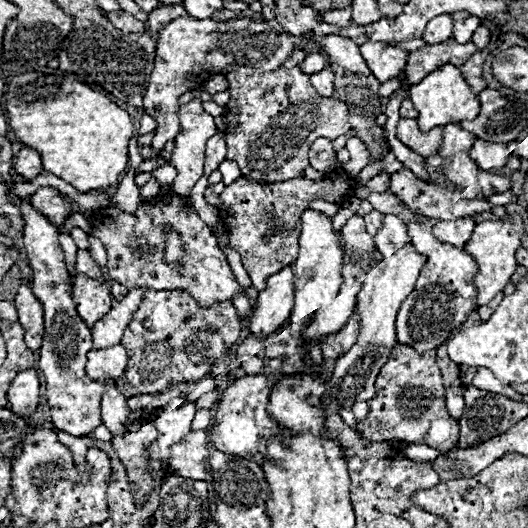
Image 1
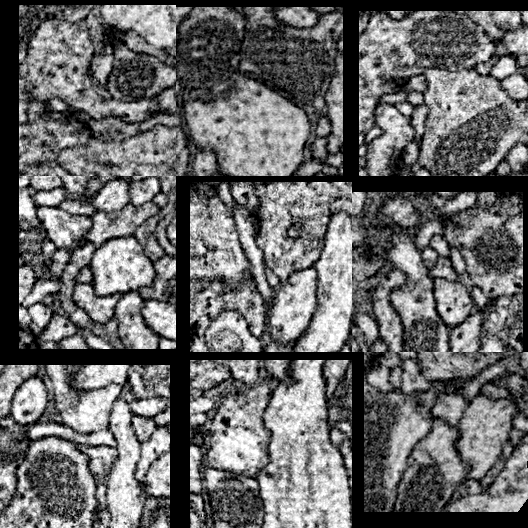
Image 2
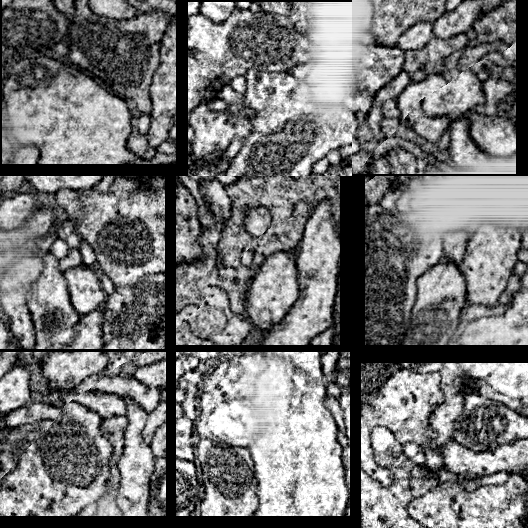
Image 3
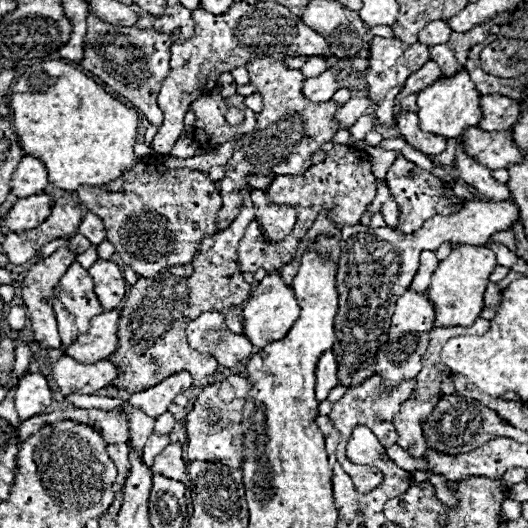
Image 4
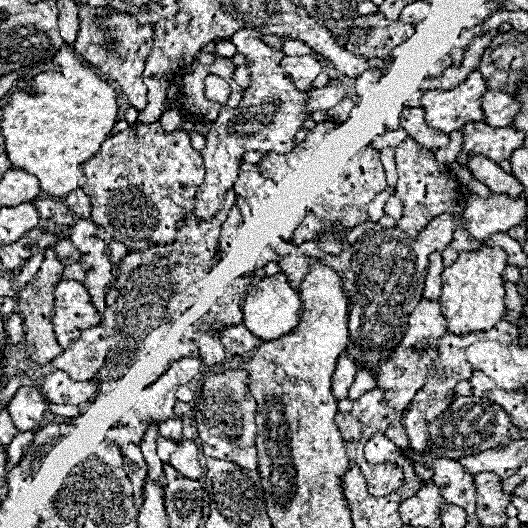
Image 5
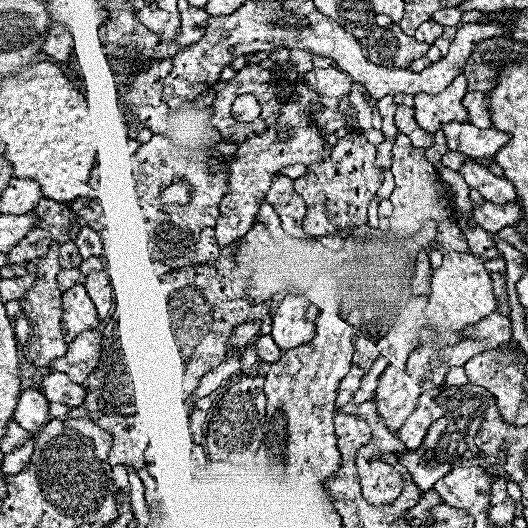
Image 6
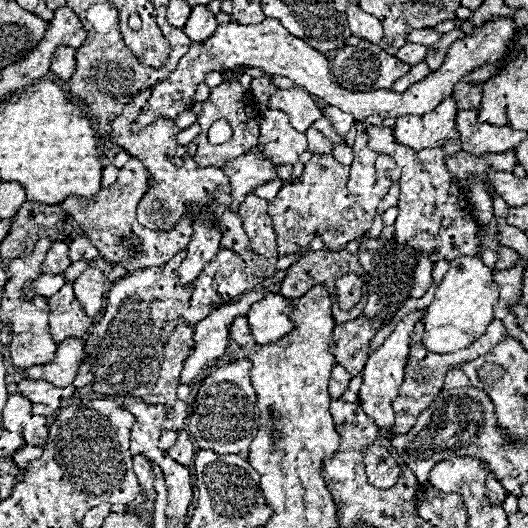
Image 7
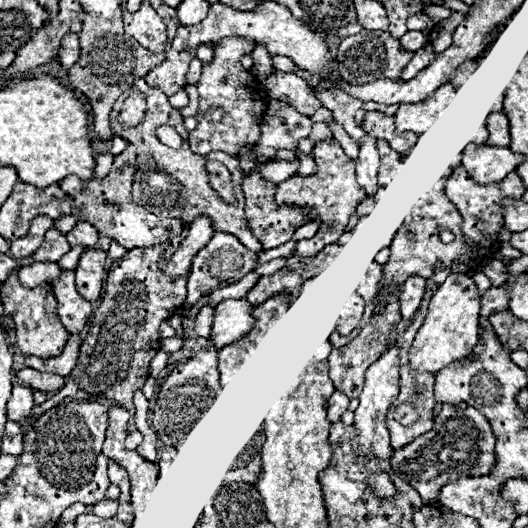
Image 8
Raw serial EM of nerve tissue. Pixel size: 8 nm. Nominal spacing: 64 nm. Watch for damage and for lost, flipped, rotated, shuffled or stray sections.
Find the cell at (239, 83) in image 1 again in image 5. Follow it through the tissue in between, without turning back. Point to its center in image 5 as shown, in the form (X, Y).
(272, 111)

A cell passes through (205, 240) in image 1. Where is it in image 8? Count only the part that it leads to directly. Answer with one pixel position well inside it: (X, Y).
(107, 204)

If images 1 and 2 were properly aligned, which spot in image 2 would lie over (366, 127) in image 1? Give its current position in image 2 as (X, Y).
(45, 290)

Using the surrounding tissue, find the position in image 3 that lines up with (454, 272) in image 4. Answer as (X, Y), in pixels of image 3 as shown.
(478, 255)

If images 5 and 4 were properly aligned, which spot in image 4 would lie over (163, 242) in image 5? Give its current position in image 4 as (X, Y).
(174, 264)

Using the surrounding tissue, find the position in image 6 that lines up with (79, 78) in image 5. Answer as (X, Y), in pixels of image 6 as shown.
(71, 96)

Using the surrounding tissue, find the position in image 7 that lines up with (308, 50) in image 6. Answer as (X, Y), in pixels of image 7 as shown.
(277, 71)

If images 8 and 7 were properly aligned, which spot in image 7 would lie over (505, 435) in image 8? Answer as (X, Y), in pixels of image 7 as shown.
(502, 415)

